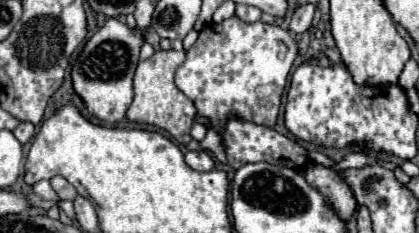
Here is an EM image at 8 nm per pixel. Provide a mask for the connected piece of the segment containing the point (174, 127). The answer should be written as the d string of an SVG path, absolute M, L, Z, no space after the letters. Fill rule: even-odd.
M155 51L153 57L147 61L139 61L137 71L135 71L135 99L131 107L127 109L127 119L135 123L147 123L155 125L159 129L165 129L171 133L179 143L189 143L191 141L191 127L193 127L193 117L197 113L193 101L179 91L179 87L173 81L175 69L185 61L185 51Z

